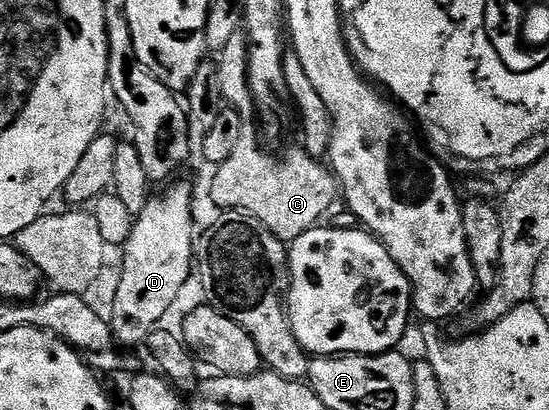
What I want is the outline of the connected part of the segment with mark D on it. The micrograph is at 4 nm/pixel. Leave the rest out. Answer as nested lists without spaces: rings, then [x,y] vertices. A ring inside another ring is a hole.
[[[174,182],[169,192],[166,193],[162,199],[157,199],[157,197],[150,198],[149,204],[145,206],[143,209],[143,213],[139,216],[136,216],[135,222],[133,224],[133,232],[131,233],[131,237],[128,241],[125,242],[125,246],[123,248],[123,256],[119,259],[119,264],[121,268],[121,276],[119,277],[119,289],[118,293],[115,294],[115,309],[114,316],[111,317],[109,321],[110,327],[113,328],[113,338],[117,340],[118,344],[122,348],[128,349],[128,347],[137,347],[146,342],[148,340],[149,335],[152,331],[158,330],[161,318],[164,317],[165,314],[168,313],[169,310],[173,307],[173,302],[176,301],[177,298],[181,295],[181,290],[185,287],[185,282],[189,279],[189,271],[191,275],[191,268],[195,263],[195,235],[193,239],[193,195],[189,192],[189,187],[185,183],[177,183]]]

